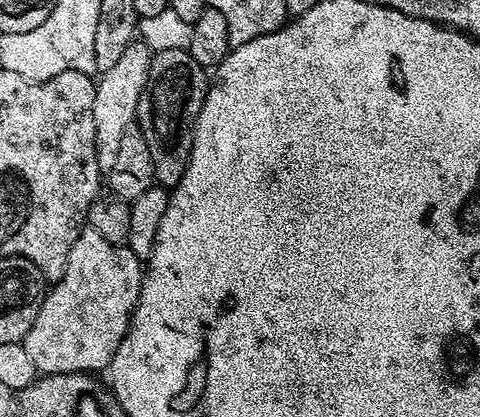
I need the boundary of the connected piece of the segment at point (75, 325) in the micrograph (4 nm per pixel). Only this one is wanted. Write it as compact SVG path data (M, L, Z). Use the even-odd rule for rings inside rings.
M85 227L70 249L70 258L66 258L66 270L62 278L47 289L44 299L40 302L38 314L22 341L37 373L49 376L96 374L99 373L99 368L100 371L107 369L122 338L128 332L128 324L140 297L140 283L143 280L141 257L135 256L125 245L106 242L102 234L98 234L93 228Z

